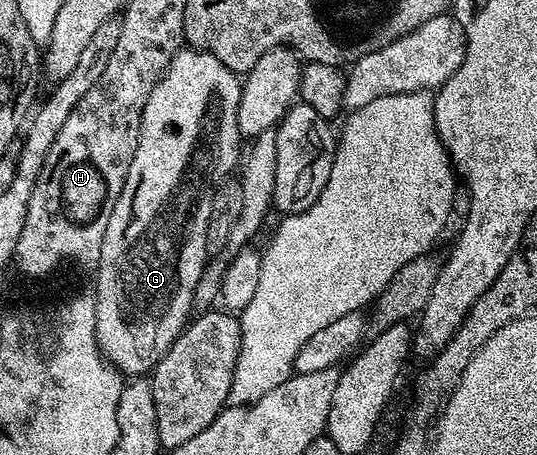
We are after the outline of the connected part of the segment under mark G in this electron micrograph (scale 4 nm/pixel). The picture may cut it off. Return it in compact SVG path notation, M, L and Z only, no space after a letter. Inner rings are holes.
M182 47L169 63L169 71L162 76L161 81L151 90L151 98L147 98L147 106L143 110L141 119L141 133L135 150L135 158L131 158L131 166L127 170L127 178L123 190L119 194L119 202L115 202L115 210L111 214L111 222L107 222L107 234L103 234L103 250L95 269L97 275L97 345L101 348L101 355L121 373L125 378L141 378L152 373L157 364L165 357L165 351L172 346L175 338L185 329L191 319L197 299L199 278L205 271L207 263L207 226L211 218L211 202L215 186L230 175L229 172L238 167L243 156L243 137L239 130L239 98L241 97L242 81L238 73L233 72L219 58L210 52L199 52L195 48Z

